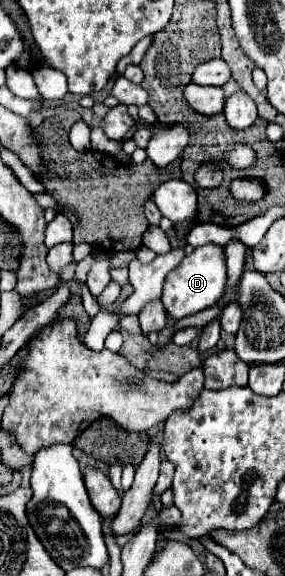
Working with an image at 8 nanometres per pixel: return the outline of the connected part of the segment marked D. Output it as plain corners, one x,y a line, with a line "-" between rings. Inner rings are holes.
203,245
195,247
191,255
183,257
183,261
167,275
163,287
163,305
173,319
183,319
213,307
225,293
227,287
227,259
223,245

